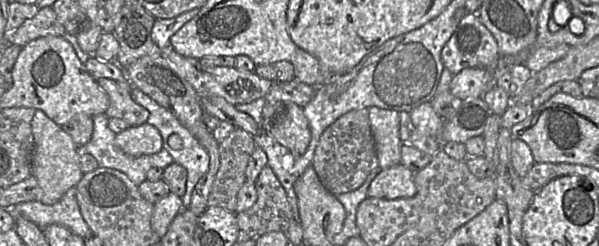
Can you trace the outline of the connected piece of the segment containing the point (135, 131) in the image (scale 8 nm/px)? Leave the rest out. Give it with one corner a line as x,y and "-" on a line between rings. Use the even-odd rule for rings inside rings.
147,122
116,134
115,143
125,154
134,157
155,154
163,149
159,130

